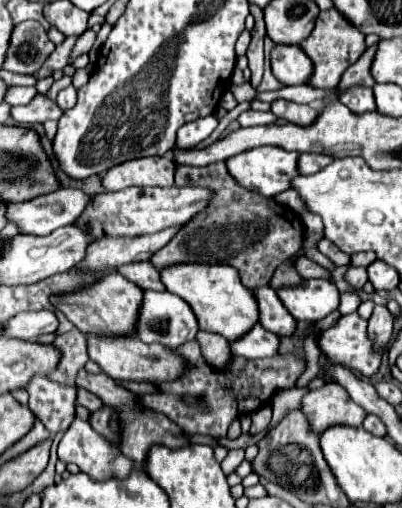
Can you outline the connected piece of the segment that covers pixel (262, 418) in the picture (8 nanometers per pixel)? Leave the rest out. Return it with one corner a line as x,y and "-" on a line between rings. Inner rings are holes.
265,405
265,407
261,407
259,411
251,413
251,417
253,417
251,435
255,435
255,433
259,433
259,431
267,429
267,425
269,425
269,421
271,421
271,407
269,407
269,405

